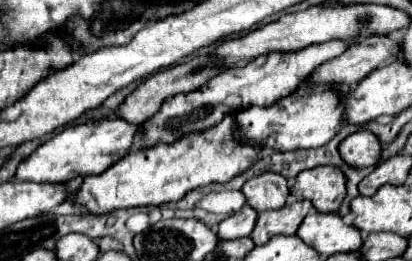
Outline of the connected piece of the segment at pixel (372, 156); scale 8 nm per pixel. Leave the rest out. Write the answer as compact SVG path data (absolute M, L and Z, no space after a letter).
M362 129L346 137L338 145L338 153L350 167L372 167L380 159L380 141L370 131Z

